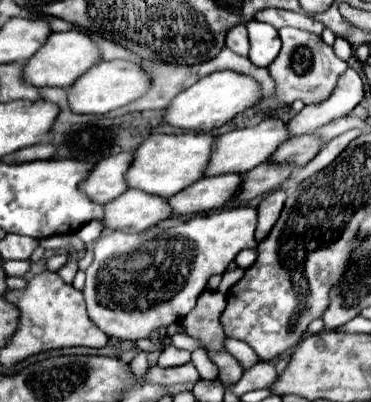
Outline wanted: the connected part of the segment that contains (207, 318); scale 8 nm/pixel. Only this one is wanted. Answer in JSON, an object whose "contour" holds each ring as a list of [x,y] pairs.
{"contour":[[[204,290],[194,310],[180,322],[188,336],[200,340],[208,350],[224,350],[224,332],[220,326],[220,314],[226,308],[226,294]]]}

